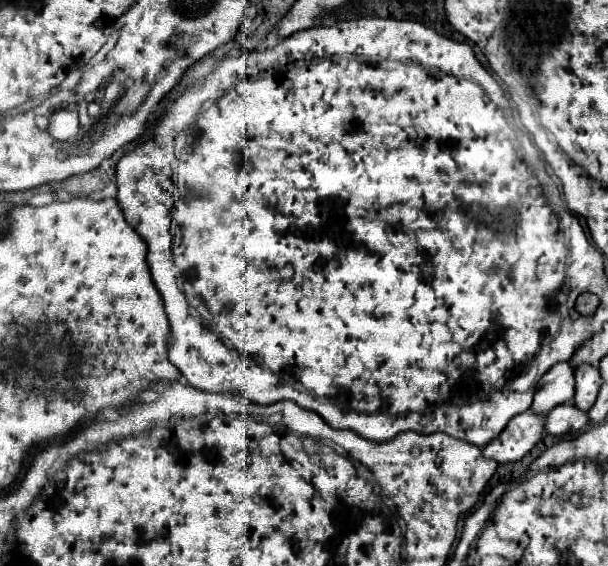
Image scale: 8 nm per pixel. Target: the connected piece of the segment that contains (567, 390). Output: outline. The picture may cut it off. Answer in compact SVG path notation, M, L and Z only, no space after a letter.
M569 361L557 363L555 367L551 367L551 371L547 371L541 377L531 409L549 413L551 407L573 401L573 395L575 395L575 367Z

